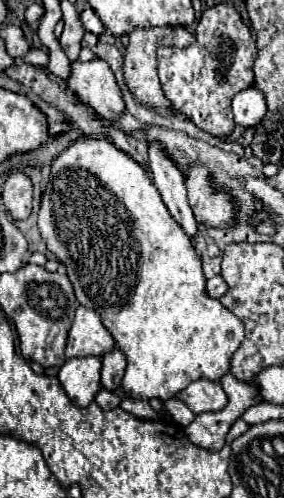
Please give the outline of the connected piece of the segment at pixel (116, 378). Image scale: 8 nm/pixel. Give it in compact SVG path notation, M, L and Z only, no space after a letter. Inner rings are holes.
M116 346L116 350L112 350L112 354L106 354L102 358L102 370L100 370L102 388L114 392L120 386L124 370L126 370L126 358L120 352L120 348Z

